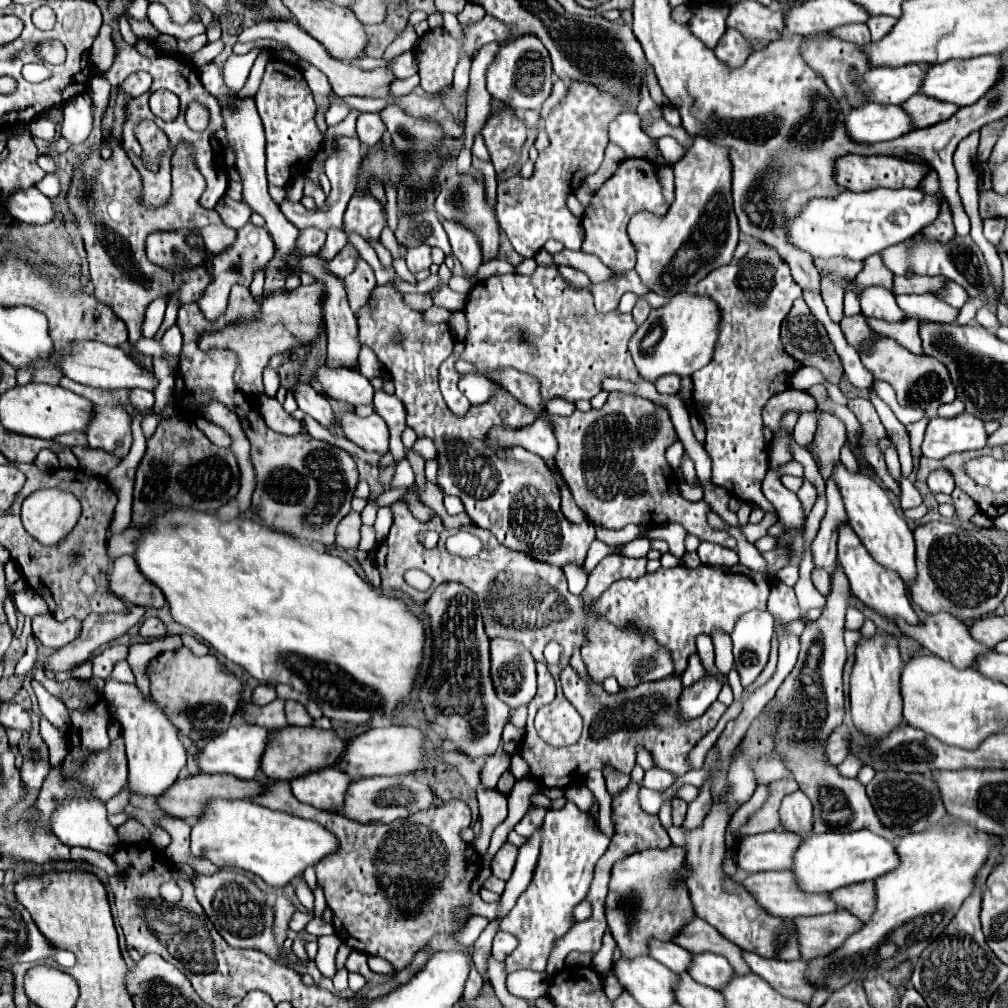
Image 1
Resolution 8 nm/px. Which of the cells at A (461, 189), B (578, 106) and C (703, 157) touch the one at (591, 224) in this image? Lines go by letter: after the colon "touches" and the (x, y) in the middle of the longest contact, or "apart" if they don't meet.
A: apart
B: touches (583, 231)
C: touches (628, 234)

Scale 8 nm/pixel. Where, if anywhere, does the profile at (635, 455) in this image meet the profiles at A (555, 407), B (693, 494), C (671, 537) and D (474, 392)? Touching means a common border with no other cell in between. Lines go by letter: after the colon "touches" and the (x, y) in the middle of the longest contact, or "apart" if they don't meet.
A: touches (556, 414)
B: touches (683, 496)
C: touches (674, 523)
D: touches (495, 382)

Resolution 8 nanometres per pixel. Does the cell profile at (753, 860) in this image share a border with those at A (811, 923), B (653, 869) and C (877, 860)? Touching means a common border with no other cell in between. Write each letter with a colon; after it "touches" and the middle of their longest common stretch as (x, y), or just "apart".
A: apart
B: apart
C: touches (795, 851)

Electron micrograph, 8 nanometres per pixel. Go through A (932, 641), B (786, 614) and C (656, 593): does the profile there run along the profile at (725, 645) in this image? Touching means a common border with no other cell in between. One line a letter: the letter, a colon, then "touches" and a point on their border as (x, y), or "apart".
A: apart
B: apart
C: touches (721, 630)

